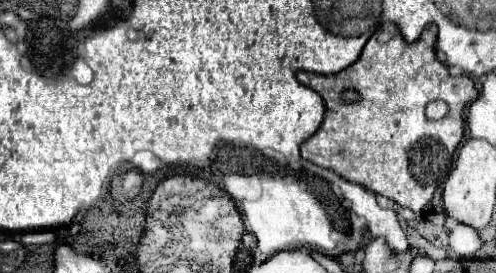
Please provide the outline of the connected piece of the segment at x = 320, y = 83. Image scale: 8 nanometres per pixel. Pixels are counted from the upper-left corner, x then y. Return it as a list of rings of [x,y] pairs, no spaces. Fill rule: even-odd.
[[[387,22],[375,30],[375,34],[365,44],[359,60],[349,68],[333,74],[319,76],[313,72],[297,72],[297,80],[315,90],[325,102],[325,118],[321,132],[325,132],[325,142],[319,142],[319,134],[313,140],[307,140],[309,150],[301,146],[301,156],[337,172],[349,182],[361,184],[367,190],[395,200],[399,206],[411,208],[413,212],[423,212],[431,202],[439,184],[449,176],[453,154],[463,140],[463,108],[479,96],[473,80],[469,76],[453,78],[447,72],[447,66],[441,64],[435,56],[437,26],[429,24],[417,42],[409,44],[403,40],[399,28],[393,22]],[[431,100],[445,100],[449,104],[449,114],[441,120],[429,120],[425,116],[425,106]]]

